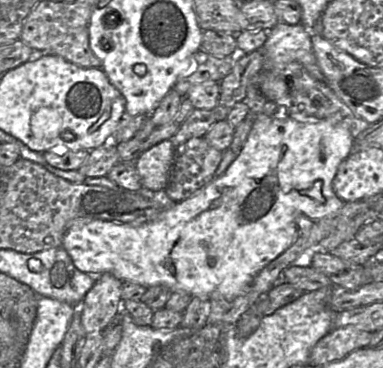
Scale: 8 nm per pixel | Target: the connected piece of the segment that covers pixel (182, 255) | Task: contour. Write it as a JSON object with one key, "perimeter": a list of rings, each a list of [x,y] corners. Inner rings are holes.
{"perimeter":[[[263,112],[255,115],[256,117],[252,129],[245,144],[228,169],[221,176],[213,178],[206,186],[188,199],[176,202],[174,206],[168,209],[163,209],[155,220],[140,225],[122,224],[89,218],[77,218],[71,221],[64,234],[62,247],[71,257],[75,267],[81,272],[94,277],[98,277],[103,273],[110,273],[122,282],[131,281],[146,288],[163,285],[168,287],[172,292],[183,291],[192,297],[200,297],[202,299],[210,299],[210,294],[213,292],[222,294],[228,300],[232,300],[244,294],[255,276],[265,266],[286,251],[298,237],[301,236],[304,229],[309,229],[311,224],[317,220],[336,213],[342,208],[345,202],[336,196],[333,190],[333,179],[340,163],[352,153],[352,146],[355,140],[346,126],[339,123],[332,123],[328,120],[320,119],[316,123],[312,123],[298,121],[292,117],[277,118],[266,115]]]}

